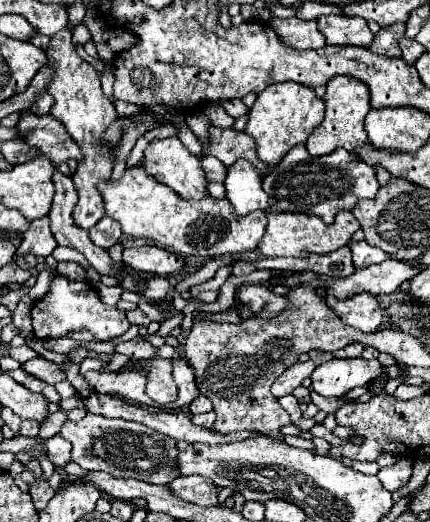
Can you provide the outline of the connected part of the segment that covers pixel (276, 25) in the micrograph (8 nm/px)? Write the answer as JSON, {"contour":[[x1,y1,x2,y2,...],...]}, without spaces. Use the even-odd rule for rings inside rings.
{"contour":[[272,18,268,22,272,26,272,30,278,34,280,42,284,42,286,46,292,46,296,50,308,50,308,48,322,48,324,36,320,34,320,30,316,28,316,20,304,22,294,18,282,20,282,18]]}

